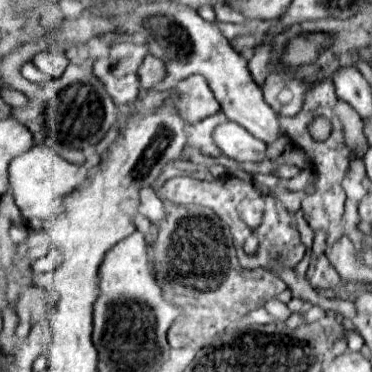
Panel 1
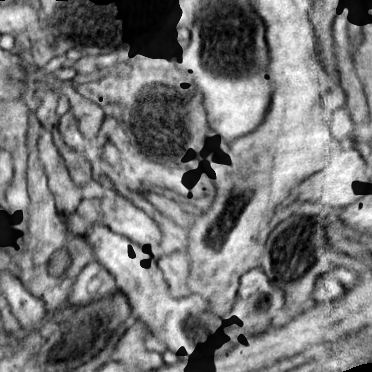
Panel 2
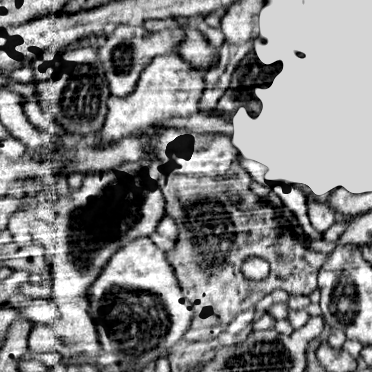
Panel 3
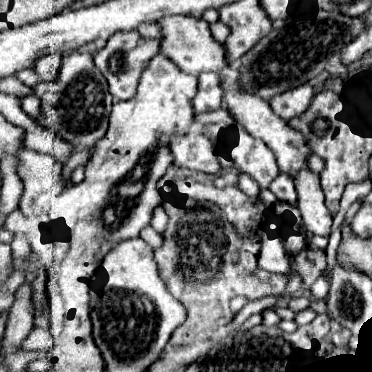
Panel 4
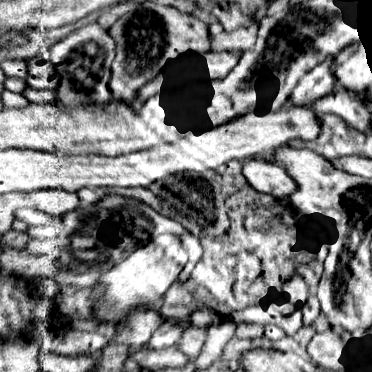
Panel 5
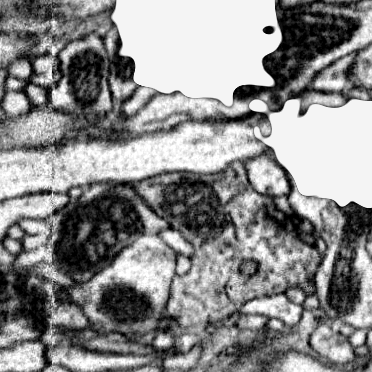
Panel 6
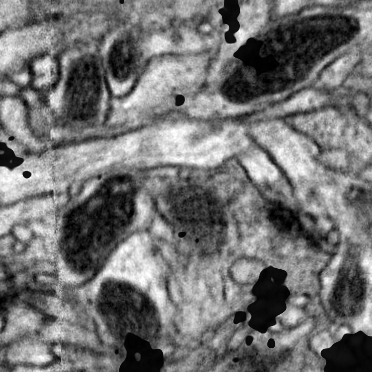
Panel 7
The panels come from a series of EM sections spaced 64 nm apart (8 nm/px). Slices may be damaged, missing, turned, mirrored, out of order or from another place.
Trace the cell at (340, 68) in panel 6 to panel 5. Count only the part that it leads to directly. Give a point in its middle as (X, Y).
(318, 83)

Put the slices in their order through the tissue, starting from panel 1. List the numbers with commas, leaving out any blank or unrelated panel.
1, 2, 4, 3, 7, 6, 5

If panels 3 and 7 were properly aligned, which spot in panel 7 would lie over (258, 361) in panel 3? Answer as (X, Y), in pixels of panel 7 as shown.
(249, 363)

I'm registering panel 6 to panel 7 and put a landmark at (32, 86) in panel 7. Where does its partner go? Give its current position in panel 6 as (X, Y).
(34, 82)

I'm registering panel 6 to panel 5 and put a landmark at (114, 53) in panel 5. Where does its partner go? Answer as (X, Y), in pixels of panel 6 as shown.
(111, 59)

